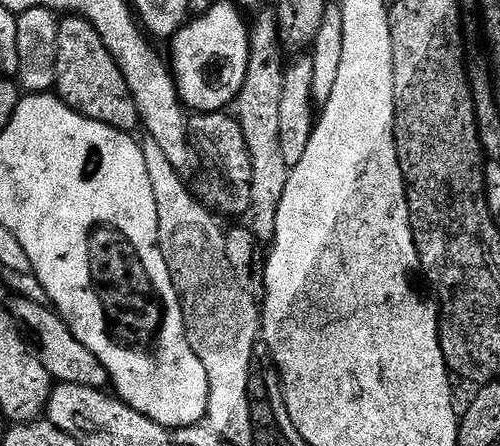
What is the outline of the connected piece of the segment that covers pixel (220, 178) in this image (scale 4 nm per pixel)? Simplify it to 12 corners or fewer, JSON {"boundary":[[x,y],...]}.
{"boundary":[[221,111],[189,116],[204,204],[243,218],[252,168],[242,127]]}

